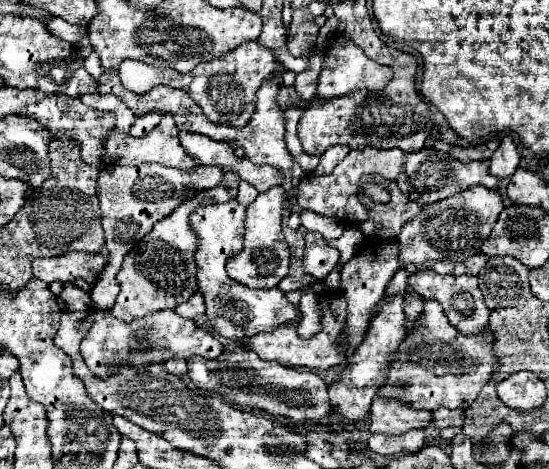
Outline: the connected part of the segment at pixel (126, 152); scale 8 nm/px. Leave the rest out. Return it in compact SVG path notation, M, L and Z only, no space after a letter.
M170 113L162 115L160 125L156 125L148 135L144 137L132 137L132 135L122 135L122 131L118 131L114 127L114 131L110 131L110 135L106 135L106 153L112 157L112 161L116 165L128 165L130 167L139 166L143 163L160 163L166 167L173 167L176 169L194 169L200 163L194 163L194 159L190 159L178 141L178 129L174 123L174 117Z

